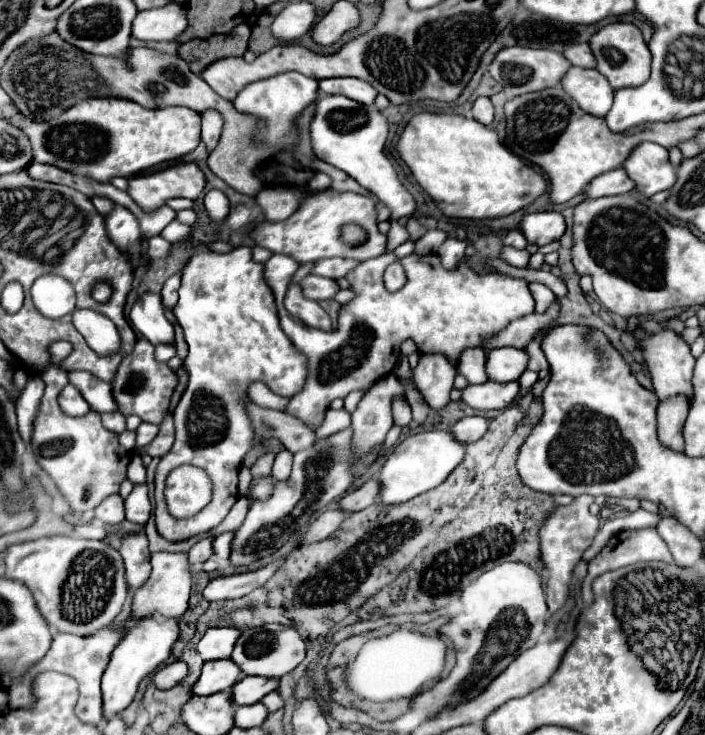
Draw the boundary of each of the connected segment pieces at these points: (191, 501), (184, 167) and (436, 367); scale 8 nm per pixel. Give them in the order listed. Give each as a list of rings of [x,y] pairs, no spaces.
[[[183,465],[169,473],[165,485],[165,499],[169,513],[185,519],[201,511],[211,499],[211,481],[199,467]]]
[[[195,161],[177,163],[165,167],[163,171],[146,175],[148,174],[129,178],[127,189],[131,198],[145,212],[157,211],[173,197],[197,199],[207,183],[205,173],[199,169]]]
[[[421,353],[419,365],[413,369],[413,381],[425,395],[431,409],[443,409],[449,403],[449,391],[453,389],[455,367],[445,355]]]

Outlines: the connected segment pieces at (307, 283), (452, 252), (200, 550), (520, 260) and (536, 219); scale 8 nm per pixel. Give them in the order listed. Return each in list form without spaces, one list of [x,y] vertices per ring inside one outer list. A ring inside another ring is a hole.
[[[307,275],[299,285],[301,285],[303,295],[309,299],[315,299],[315,301],[331,299],[335,295],[335,291],[339,289],[333,279],[325,279],[325,277],[317,277],[317,275]]]
[[[447,239],[447,241],[439,247],[439,251],[437,251],[443,267],[445,267],[445,269],[455,269],[455,267],[459,265],[459,261],[463,259],[465,247],[467,247],[467,243],[461,241],[461,239]]]
[[[205,537],[189,549],[189,561],[191,563],[203,563],[211,555],[213,555],[213,537]]]
[[[503,247],[501,249],[501,259],[513,267],[527,267],[529,263],[529,251],[527,249],[513,249],[513,247]]]
[[[557,211],[529,213],[521,219],[517,229],[525,235],[529,243],[535,243],[541,247],[559,239],[565,233],[565,219]]]

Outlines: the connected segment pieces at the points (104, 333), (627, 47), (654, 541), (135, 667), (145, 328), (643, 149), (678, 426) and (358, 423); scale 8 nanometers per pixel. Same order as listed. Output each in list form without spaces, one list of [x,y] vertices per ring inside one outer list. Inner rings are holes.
[[[75,309],[73,325],[83,335],[85,341],[99,355],[109,355],[117,352],[120,347],[120,336],[113,323],[91,309]],[[113,327],[113,329],[111,329]]]
[[[609,23],[603,29],[599,29],[591,41],[589,41],[591,53],[597,59],[597,71],[607,77],[613,89],[623,87],[639,87],[643,81],[649,79],[649,65],[651,65],[651,53],[641,37],[641,31],[633,23]]]
[[[655,529],[623,531],[617,537],[613,537],[593,561],[589,561],[589,573],[581,585],[583,603],[589,605],[593,601],[591,583],[595,577],[603,575],[605,571],[613,571],[639,561],[673,563],[667,545],[663,543],[663,539],[659,539]]]
[[[151,615],[145,619],[135,619],[135,623],[125,629],[123,639],[115,645],[115,651],[111,653],[109,665],[101,679],[105,719],[119,713],[133,701],[139,681],[149,673],[153,673],[171,655],[171,647],[177,639],[179,639],[179,621],[175,617],[161,623]]]
[[[153,293],[141,295],[137,299],[137,303],[133,305],[129,319],[131,319],[131,325],[135,327],[135,331],[139,331],[151,345],[155,345],[155,347],[157,345],[175,345],[173,325],[177,323],[177,320],[169,309],[165,309],[165,315],[163,315],[163,305],[161,305],[159,295],[153,295]]]
[[[657,143],[637,145],[625,159],[623,169],[635,181],[635,191],[645,197],[665,191],[675,183],[675,167],[669,163],[667,149]]]
[[[675,395],[659,401],[657,407],[657,431],[659,441],[675,451],[683,451],[683,423],[689,413],[689,399]]]
[[[391,373],[363,395],[357,409],[351,413],[357,457],[363,457],[365,451],[371,451],[375,445],[381,445],[385,441],[385,435],[393,425],[391,399],[401,393],[403,387]]]

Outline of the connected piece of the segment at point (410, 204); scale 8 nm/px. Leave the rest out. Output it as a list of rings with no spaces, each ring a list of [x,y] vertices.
[[[325,95],[317,101],[309,133],[315,155],[333,167],[339,167],[361,187],[371,191],[391,211],[391,221],[397,221],[399,217],[411,217],[415,213],[413,195],[399,183],[395,161],[385,155],[387,119],[379,113],[379,109],[367,109],[345,95]]]

